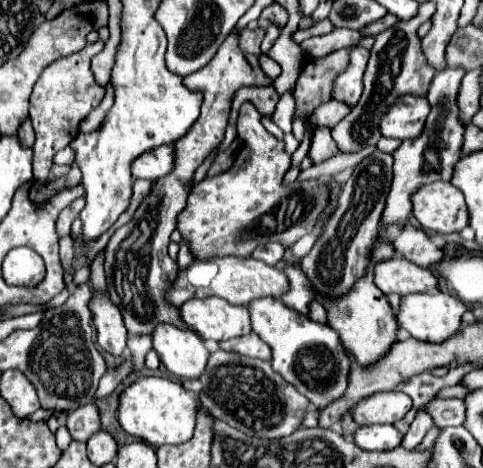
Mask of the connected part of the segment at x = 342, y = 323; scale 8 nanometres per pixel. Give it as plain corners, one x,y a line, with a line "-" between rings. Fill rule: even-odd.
376,242
374,250
372,250
372,264
368,266
366,276
356,282
356,286
350,290
348,296
340,298
340,300
326,300
326,298
320,298
320,294
316,294
316,298
328,310
328,322
340,334
340,340
342,340
344,348
350,350
352,356
362,366
368,366
372,362
378,362
388,352
388,348
396,342
398,322
394,318
394,312
392,312
386,296
380,290
376,290
376,284
372,280
374,278
374,274
372,274
374,264
380,262
380,260
388,260
392,256
394,256
394,248
390,244
384,246
384,244

